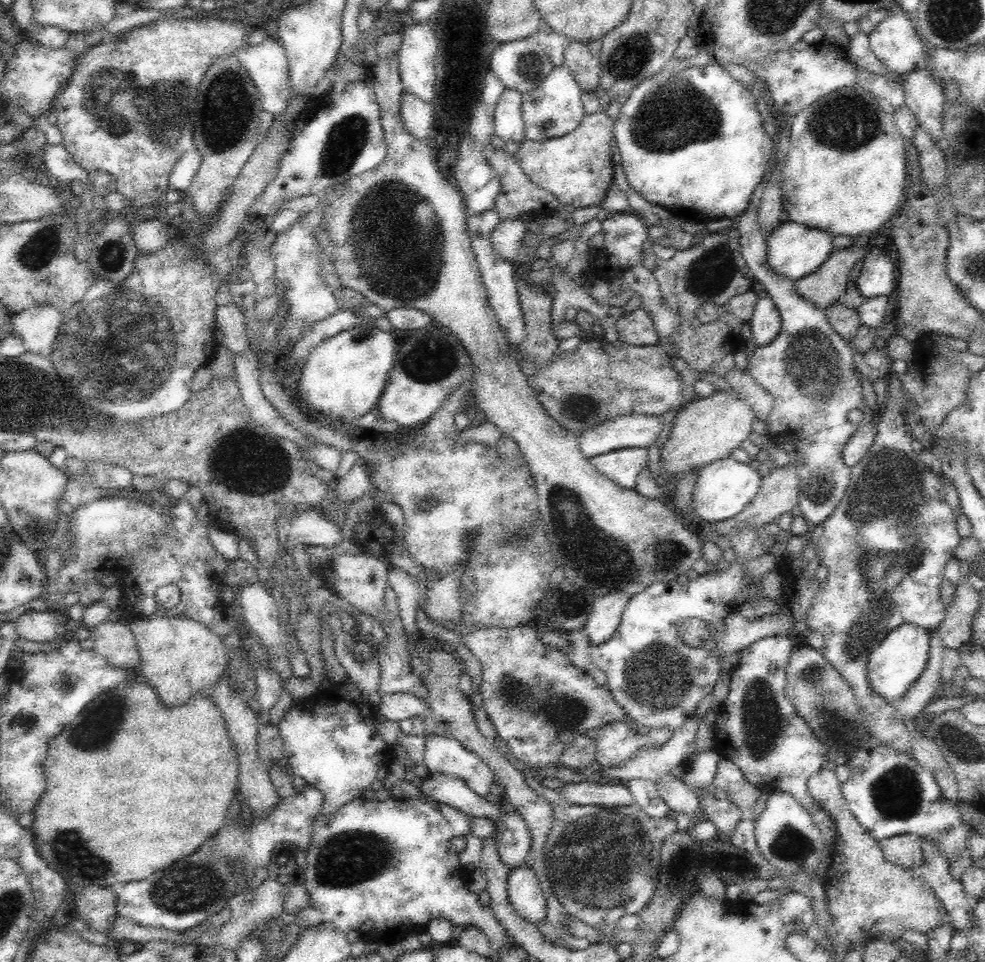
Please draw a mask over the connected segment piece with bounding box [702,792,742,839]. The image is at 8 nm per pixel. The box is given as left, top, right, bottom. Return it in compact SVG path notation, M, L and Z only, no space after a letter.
M712 792L703 793L702 797L705 798L706 819L716 826L721 837L730 839L741 820L742 810L728 799L716 799Z

